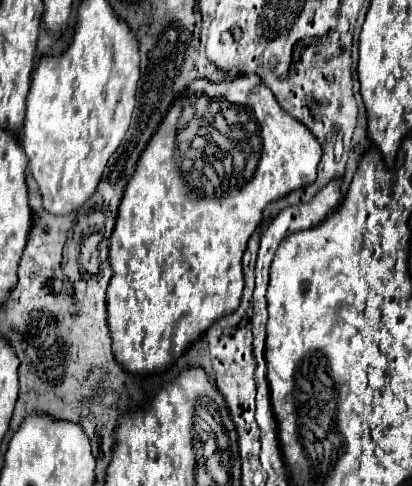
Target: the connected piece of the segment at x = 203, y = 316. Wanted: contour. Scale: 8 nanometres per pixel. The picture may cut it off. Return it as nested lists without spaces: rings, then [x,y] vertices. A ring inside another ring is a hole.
[[[256,75],[226,81],[226,85],[238,83],[246,83],[246,89],[242,89],[244,101],[240,99],[244,131],[232,131],[232,135],[222,139],[214,137],[214,155],[208,155],[206,163],[204,155],[192,155],[190,145],[182,149],[178,135],[182,101],[178,99],[160,123],[156,137],[148,143],[148,149],[144,149],[140,165],[136,165],[136,173],[124,191],[110,239],[110,265],[114,273],[106,289],[106,307],[112,351],[128,373],[170,369],[216,319],[238,309],[244,287],[242,255],[248,237],[262,221],[264,207],[316,179],[322,149],[314,133],[294,117],[288,117],[272,91]]]

